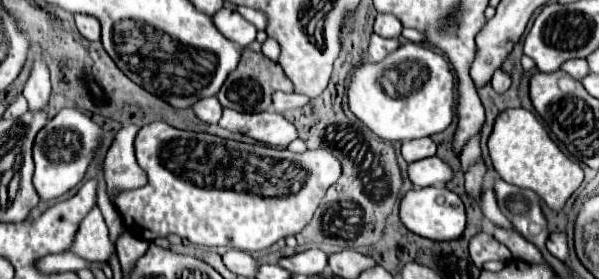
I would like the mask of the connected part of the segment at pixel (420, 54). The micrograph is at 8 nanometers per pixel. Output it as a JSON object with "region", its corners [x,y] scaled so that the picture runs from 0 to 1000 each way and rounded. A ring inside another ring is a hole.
{"region":[[[674,154],[638,226],[604,226],[591,262],[581,312],[581,362],[588,405],[614,448],[641,505],[684,505],[718,491],[741,470],[761,419],[765,326],[761,276],[751,226],[705,154]],[[641,254],[664,254],[664,341],[651,348],[634,297]]]}

